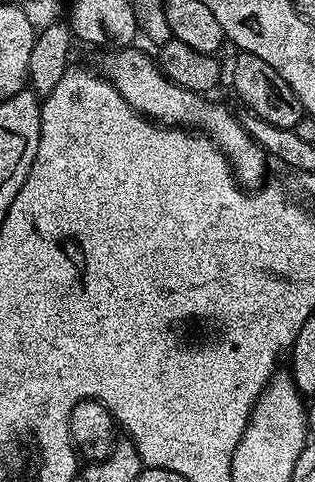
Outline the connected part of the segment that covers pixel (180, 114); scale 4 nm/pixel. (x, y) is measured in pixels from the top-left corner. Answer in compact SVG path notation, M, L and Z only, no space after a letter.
M131 45L110 49L102 59L103 65L106 66L105 78L117 89L120 97L124 97L124 101L128 101L134 111L155 125L197 128L225 153L230 160L230 168L234 170L234 178L239 184L246 189L257 188L263 182L262 170L265 169L266 163L268 164L268 159L262 147L252 141L250 134L242 127L241 118L237 114L234 116L224 104L213 103L205 94L176 85L162 72L153 54L145 55L136 48L137 46Z

